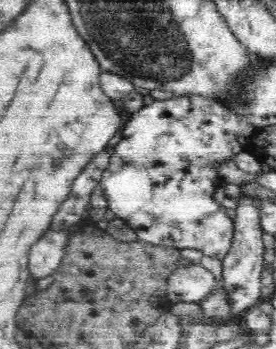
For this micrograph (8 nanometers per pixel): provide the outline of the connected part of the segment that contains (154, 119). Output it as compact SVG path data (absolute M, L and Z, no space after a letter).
M191 95L173 96L172 99L155 100L150 105L144 105L138 112L132 114L130 120L123 127L122 139L112 149L110 166L104 171L104 175L99 183L100 189L108 203L107 208L111 209L118 218L123 219L136 232L139 241L158 247L170 248L171 250L195 249L201 251L204 256L210 256L222 261L232 246L235 226L232 218L226 214L227 207L217 200L218 189L221 189L226 183L224 177L220 176L220 171L228 163L235 163L237 155L242 152L243 145L250 141L259 142L260 127L254 126L254 123L244 120L235 111L223 107L223 105L207 102L206 99L192 98Z

